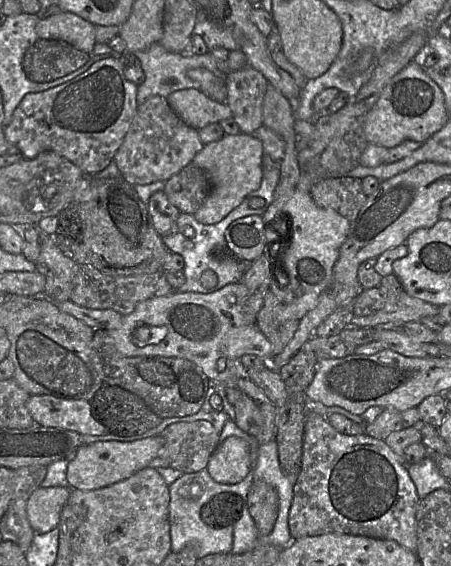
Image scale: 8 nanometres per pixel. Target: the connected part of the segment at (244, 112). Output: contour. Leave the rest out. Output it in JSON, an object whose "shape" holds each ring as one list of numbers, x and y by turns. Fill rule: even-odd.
{"shape":[[252,66,226,75,227,104,240,132,252,135,262,126,262,108,269,82]]}

